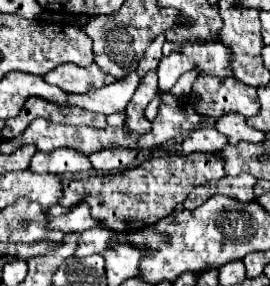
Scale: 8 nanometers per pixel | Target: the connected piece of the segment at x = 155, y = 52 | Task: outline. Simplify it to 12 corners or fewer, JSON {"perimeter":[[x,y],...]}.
{"perimeter":[[166,35],[146,49],[138,65],[140,75],[152,71],[162,59]]}

